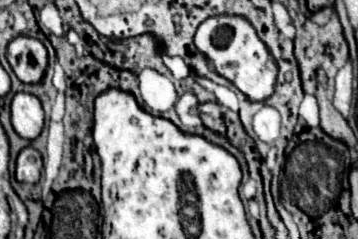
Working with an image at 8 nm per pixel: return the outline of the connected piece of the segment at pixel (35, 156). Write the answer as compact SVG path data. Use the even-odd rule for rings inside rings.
M26 146L16 158L16 180L18 182L38 182L42 174L42 156L36 148Z

